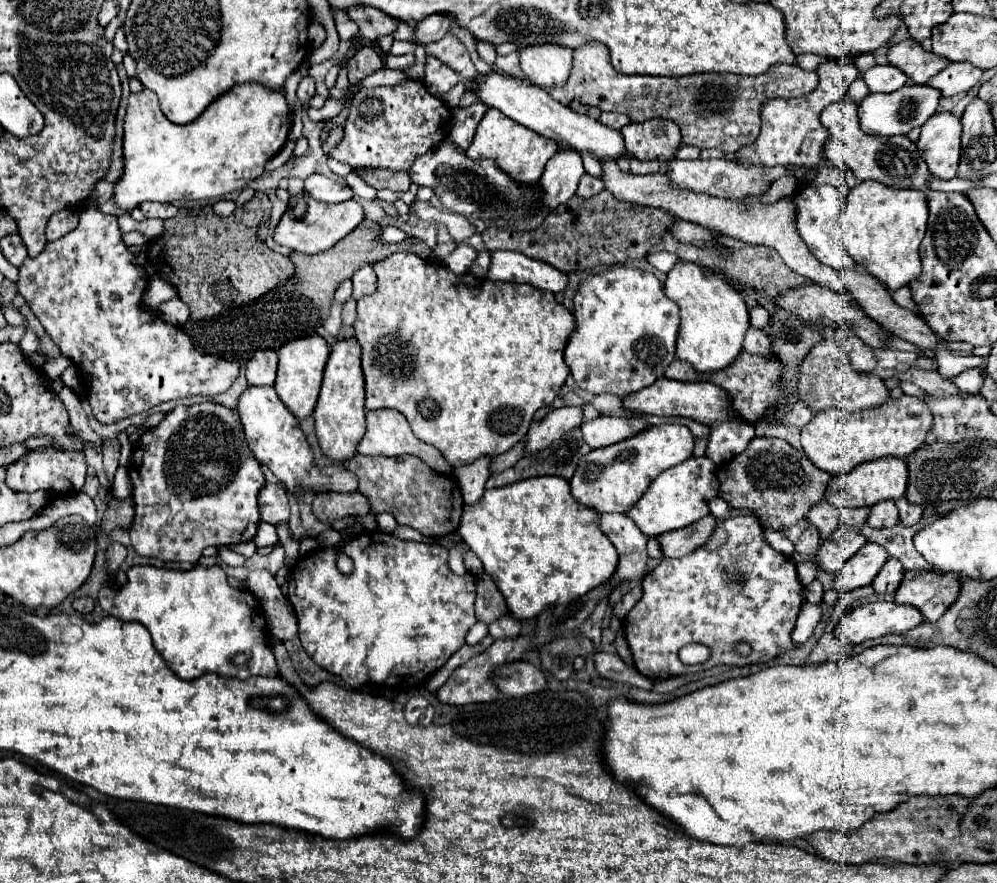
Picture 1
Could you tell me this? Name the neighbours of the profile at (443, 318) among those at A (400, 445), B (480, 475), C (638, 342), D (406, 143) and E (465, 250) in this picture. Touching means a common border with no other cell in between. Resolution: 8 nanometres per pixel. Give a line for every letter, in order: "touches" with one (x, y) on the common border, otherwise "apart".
A: touches (414, 433)
B: touches (473, 461)
C: touches (568, 341)
D: apart
E: touches (452, 271)

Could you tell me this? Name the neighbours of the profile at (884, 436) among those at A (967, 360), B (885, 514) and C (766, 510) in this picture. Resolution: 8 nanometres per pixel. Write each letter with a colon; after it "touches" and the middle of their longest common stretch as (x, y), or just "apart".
A: apart
B: apart
C: touches (815, 465)

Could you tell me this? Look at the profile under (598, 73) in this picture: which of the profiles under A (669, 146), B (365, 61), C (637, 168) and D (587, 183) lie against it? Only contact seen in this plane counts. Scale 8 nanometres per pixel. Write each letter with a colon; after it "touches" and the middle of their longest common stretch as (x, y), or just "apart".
A: touches (666, 119)
B: apart
C: apart
D: apart

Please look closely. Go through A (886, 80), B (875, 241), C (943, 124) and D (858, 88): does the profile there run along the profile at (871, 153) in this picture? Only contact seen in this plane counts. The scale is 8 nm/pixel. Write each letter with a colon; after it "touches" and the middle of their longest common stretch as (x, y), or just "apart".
A: apart
B: touches (890, 186)
C: touches (923, 158)
D: touches (851, 99)

